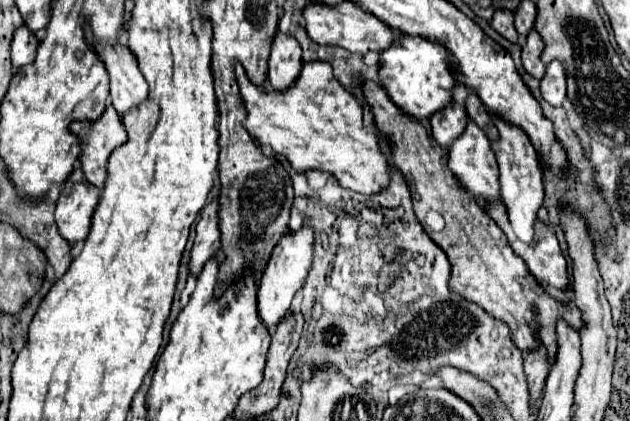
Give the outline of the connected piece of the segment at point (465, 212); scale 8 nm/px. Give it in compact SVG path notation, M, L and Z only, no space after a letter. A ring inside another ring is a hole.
M368 80L364 84L364 94L374 112L376 126L386 134L390 142L390 148L392 148L390 162L396 168L400 168L400 172L404 174L410 186L412 204L414 204L414 212L418 220L426 224L424 230L446 252L452 264L450 290L478 304L490 316L502 320L510 328L510 336L516 342L518 350L522 350L524 354L544 346L548 354L548 362L552 364L558 352L556 322L566 320L568 326L580 330L584 326L584 320L576 306L558 302L538 284L538 282L546 282L548 286L558 288L558 290L564 290L566 286L570 286L568 262L550 226L538 220L532 244L524 244L522 240L518 240L508 222L504 204L494 202L494 206L490 204L486 208L488 212L482 210L472 198L472 194L466 192L458 184L454 174L448 170L448 150L434 142L430 130L420 120L410 118L410 114L402 112L394 102L390 102L390 96L378 82ZM436 216L444 222L442 230L440 230L440 224L434 224Z

